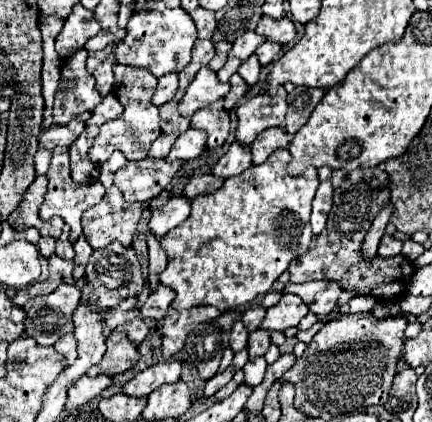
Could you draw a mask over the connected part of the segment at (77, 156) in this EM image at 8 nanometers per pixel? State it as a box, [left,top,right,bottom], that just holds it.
[70,126,98,182]

